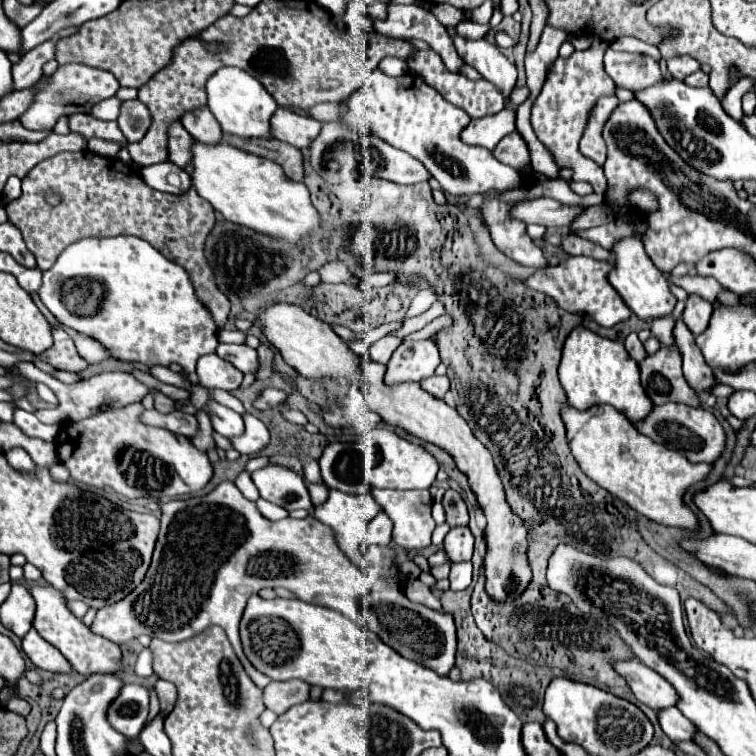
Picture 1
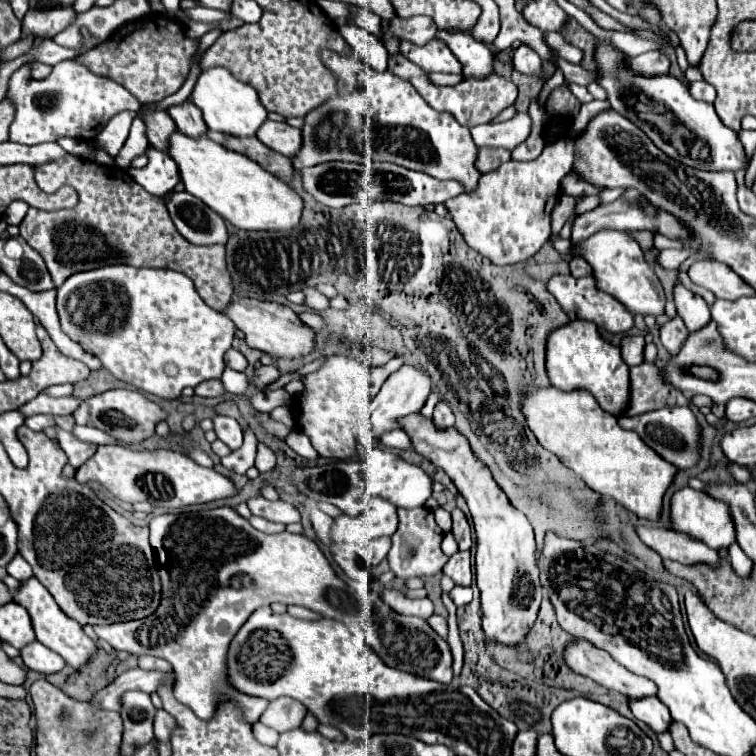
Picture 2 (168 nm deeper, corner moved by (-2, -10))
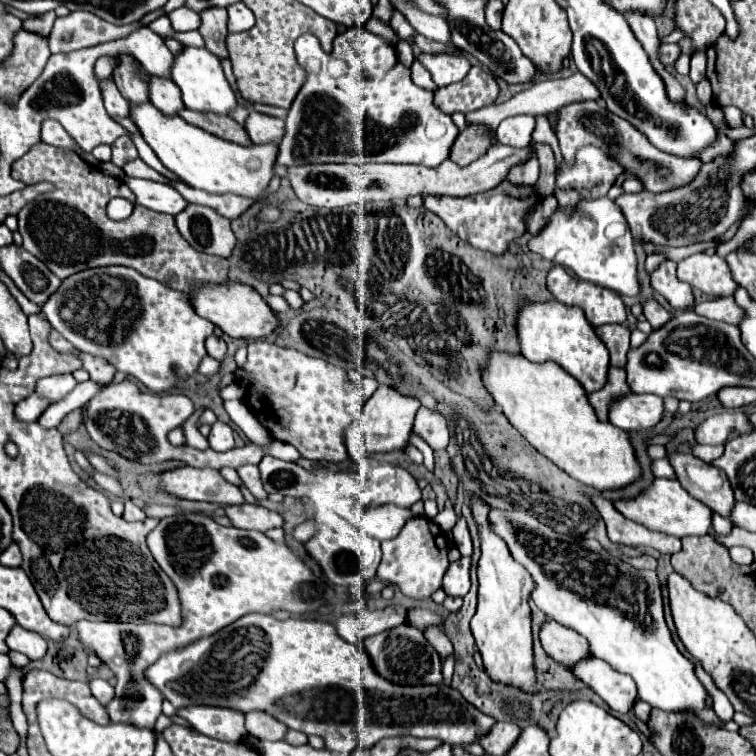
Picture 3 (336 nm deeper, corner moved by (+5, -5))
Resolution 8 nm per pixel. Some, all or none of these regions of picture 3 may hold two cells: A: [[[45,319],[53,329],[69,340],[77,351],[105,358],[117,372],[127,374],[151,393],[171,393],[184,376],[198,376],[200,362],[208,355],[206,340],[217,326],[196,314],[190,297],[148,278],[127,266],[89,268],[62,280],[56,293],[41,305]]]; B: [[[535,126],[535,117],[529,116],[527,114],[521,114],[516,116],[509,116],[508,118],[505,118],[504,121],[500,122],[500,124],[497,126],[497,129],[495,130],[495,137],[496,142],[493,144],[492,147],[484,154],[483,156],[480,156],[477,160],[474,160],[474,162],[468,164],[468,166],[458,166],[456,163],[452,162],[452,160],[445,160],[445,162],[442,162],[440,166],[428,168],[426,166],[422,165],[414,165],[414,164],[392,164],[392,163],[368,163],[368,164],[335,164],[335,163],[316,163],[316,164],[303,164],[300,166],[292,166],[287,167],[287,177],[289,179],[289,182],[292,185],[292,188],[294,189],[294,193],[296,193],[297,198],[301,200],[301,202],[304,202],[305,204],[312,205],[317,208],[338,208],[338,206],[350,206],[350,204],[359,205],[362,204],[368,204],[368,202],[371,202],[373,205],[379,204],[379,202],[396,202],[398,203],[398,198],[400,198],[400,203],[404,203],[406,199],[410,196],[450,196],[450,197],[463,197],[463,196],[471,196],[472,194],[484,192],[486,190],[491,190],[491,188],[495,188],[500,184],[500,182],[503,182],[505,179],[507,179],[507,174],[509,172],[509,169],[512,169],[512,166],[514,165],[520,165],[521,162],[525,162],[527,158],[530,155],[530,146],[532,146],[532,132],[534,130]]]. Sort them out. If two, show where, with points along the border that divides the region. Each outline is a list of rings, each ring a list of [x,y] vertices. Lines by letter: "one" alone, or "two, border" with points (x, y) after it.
A: one
B: two, border (496, 142), (518, 148), (529, 148)

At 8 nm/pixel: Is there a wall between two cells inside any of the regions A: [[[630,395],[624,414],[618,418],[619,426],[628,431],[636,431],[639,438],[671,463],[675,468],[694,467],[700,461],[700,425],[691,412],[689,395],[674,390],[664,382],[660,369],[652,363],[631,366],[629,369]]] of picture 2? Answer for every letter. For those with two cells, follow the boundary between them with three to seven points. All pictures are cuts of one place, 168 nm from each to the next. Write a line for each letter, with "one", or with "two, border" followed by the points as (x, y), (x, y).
A: two, border (688, 406), (665, 406), (634, 416), (623, 415)

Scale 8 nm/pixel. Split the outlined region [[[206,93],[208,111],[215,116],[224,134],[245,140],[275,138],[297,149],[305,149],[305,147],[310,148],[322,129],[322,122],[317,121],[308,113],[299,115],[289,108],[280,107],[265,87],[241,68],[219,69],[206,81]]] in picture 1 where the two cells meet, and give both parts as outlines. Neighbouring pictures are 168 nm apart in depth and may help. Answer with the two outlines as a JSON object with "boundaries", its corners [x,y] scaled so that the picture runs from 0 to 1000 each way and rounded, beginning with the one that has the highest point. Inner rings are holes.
{"boundaries":[[[[292,90],[272,107],[272,123],[275,147],[284,153],[296,177],[324,185],[361,183],[360,156],[370,139],[337,102],[319,90]]],[[[368,142],[360,156],[361,183],[393,197],[410,196],[425,171],[426,161],[414,153],[407,149],[396,152],[382,143]]]]}

